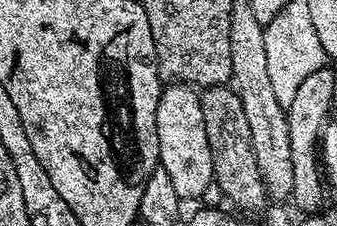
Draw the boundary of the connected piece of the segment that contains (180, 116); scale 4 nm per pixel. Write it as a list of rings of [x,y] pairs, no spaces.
[[[171,82],[163,86],[156,106],[156,136],[159,137],[158,162],[172,177],[178,198],[183,201],[198,199],[214,183],[211,150],[204,131],[200,94],[191,84]]]

